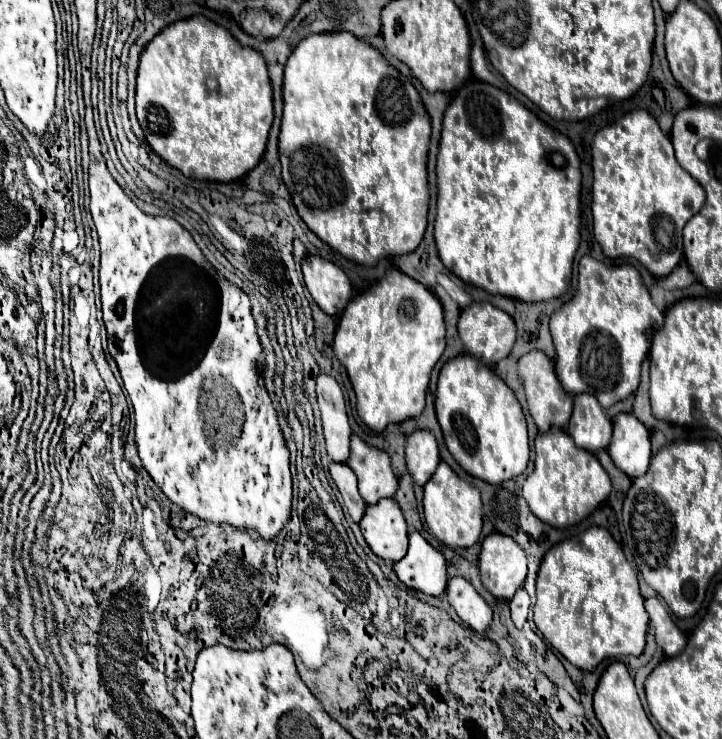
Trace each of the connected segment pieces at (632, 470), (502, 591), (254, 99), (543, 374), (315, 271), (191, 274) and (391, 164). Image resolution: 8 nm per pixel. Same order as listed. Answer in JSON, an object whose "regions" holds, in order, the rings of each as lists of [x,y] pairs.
{"regions":[[[[620,413],[612,423],[614,435],[608,447],[612,461],[630,479],[644,475],[650,463],[650,429],[632,413]]],[[[490,533],[480,551],[482,585],[498,599],[512,599],[526,579],[526,553],[508,535]]],[[[198,15],[198,17],[190,17],[190,19],[182,19],[176,21],[172,25],[168,25],[164,31],[160,31],[160,35],[156,35],[142,51],[140,55],[140,65],[138,65],[138,85],[136,85],[136,115],[138,115],[138,123],[146,135],[148,145],[152,147],[152,151],[156,151],[156,155],[160,155],[168,165],[176,167],[178,171],[182,171],[186,177],[192,179],[200,179],[200,181],[216,181],[216,183],[230,183],[240,179],[242,175],[246,175],[248,171],[252,171],[256,167],[256,163],[262,159],[264,151],[266,151],[266,141],[268,141],[268,131],[272,127],[274,121],[274,109],[272,109],[272,87],[270,87],[270,77],[268,77],[268,69],[266,63],[262,59],[262,55],[256,49],[248,49],[244,45],[240,45],[232,33],[216,23],[212,23],[210,19]]],[[[532,351],[524,355],[518,361],[518,373],[524,377],[524,389],[526,389],[526,399],[528,399],[528,409],[538,425],[540,433],[548,431],[550,427],[560,427],[564,429],[568,425],[568,419],[572,415],[572,397],[560,387],[556,373],[554,373],[554,363],[540,351]]],[[[318,255],[304,257],[302,273],[304,273],[306,289],[310,291],[312,299],[318,303],[318,307],[326,315],[338,319],[352,295],[352,285],[348,281],[346,273],[340,267],[336,267],[334,263],[326,261]]],[[[84,81],[84,101],[90,143],[90,213],[102,249],[102,317],[108,331],[108,351],[118,363],[124,387],[134,405],[136,445],[140,461],[154,479],[154,483],[164,491],[164,495],[176,505],[180,505],[184,511],[194,513],[202,519],[210,519],[214,523],[252,527],[256,533],[260,533],[262,539],[272,539],[290,519],[292,481],[288,465],[288,447],[280,429],[276,407],[262,379],[266,355],[258,339],[250,299],[240,287],[218,275],[212,263],[208,271],[206,257],[182,225],[178,225],[168,215],[148,215],[132,203],[132,199],[110,175],[102,157],[92,121],[90,81]]],[[[316,33],[316,35],[310,35],[308,39],[302,39],[296,45],[296,51],[292,51],[284,69],[284,115],[282,115],[278,149],[280,149],[280,163],[282,163],[282,179],[290,191],[290,197],[298,215],[302,217],[302,221],[308,225],[312,233],[316,233],[326,245],[342,253],[346,259],[370,267],[384,257],[412,253],[420,245],[422,235],[426,231],[426,215],[428,215],[428,201],[430,201],[428,173],[426,173],[428,149],[430,149],[430,117],[424,109],[424,103],[416,87],[406,77],[400,77],[400,71],[394,69],[376,47],[372,47],[370,43],[364,43],[352,33]]]]}

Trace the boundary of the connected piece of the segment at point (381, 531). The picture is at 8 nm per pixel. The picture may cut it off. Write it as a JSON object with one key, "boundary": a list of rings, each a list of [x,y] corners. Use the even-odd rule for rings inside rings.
{"boundary":[[[380,499],[380,503],[368,507],[360,521],[360,529],[366,543],[380,559],[394,563],[406,555],[408,525],[394,499]]]}

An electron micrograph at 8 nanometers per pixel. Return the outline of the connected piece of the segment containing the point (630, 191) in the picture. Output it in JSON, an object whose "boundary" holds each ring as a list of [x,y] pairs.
{"boundary":[[[636,109],[600,129],[592,141],[594,237],[610,259],[634,257],[654,277],[666,277],[680,263],[682,229],[704,205],[702,185],[684,171],[656,119]]]}

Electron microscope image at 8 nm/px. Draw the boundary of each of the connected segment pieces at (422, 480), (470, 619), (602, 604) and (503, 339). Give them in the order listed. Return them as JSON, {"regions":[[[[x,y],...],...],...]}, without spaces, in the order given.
{"regions":[[[[414,431],[408,435],[406,441],[406,465],[408,473],[418,485],[426,485],[440,463],[438,445],[430,431]]],[[[452,577],[448,581],[446,597],[448,597],[450,605],[456,609],[462,623],[466,623],[470,629],[484,633],[488,629],[488,625],[492,623],[490,605],[464,577]]],[[[590,527],[584,533],[554,545],[542,559],[538,571],[538,599],[534,605],[534,623],[544,639],[560,651],[574,667],[594,671],[606,657],[640,655],[646,645],[648,613],[638,589],[638,579],[632,565],[626,561],[620,545],[604,527]]],[[[486,301],[472,303],[460,315],[458,335],[464,343],[466,353],[470,353],[472,357],[480,359],[486,365],[496,365],[500,359],[504,359],[512,351],[514,341],[516,341],[516,325],[514,325],[514,319],[508,313],[504,313],[502,309],[498,309]]]]}

